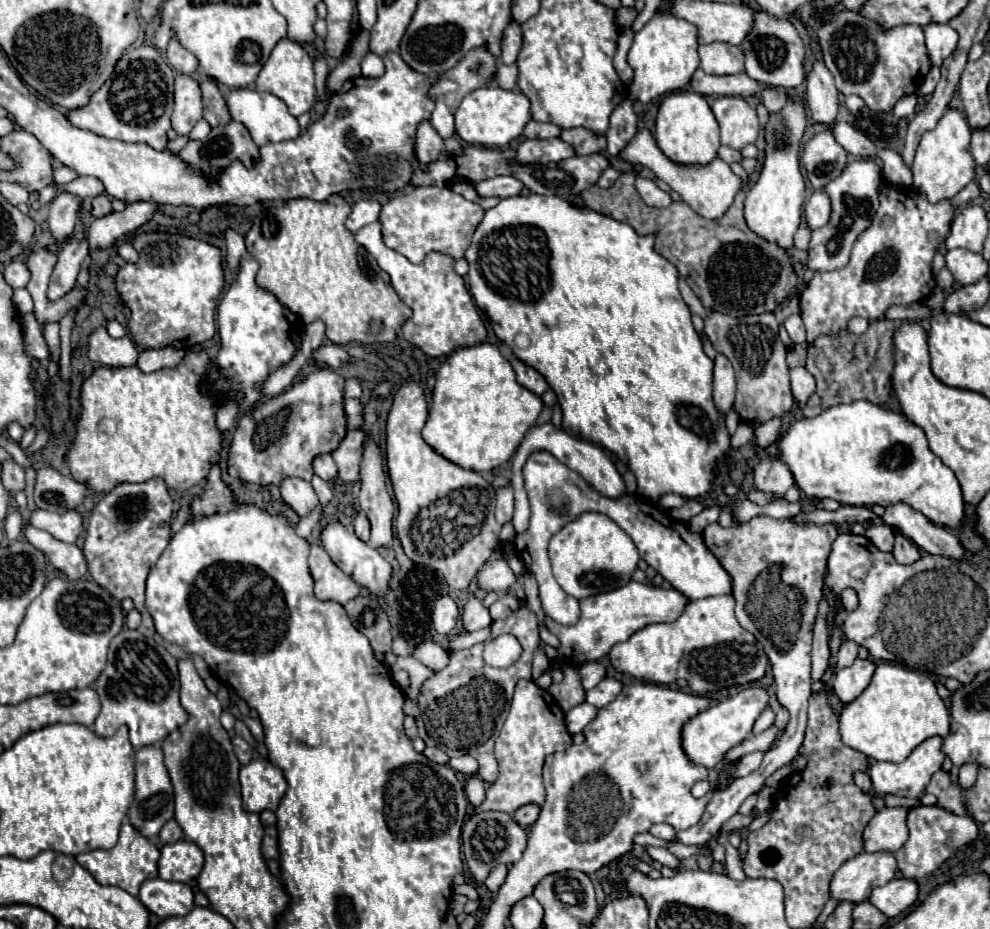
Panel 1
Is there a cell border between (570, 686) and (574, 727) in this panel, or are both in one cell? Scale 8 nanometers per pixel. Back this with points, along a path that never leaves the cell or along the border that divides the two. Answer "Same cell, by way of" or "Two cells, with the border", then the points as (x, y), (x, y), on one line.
Two cells, with the border (565, 713), (569, 712), (572, 708), (574, 708), (574, 706), (578, 706), (578, 704), (582, 704), (582, 702), (585, 701)

